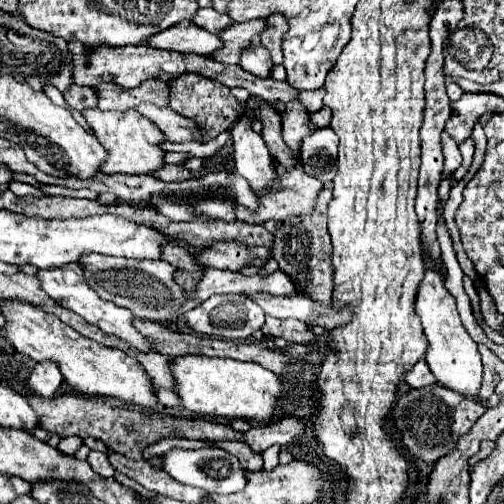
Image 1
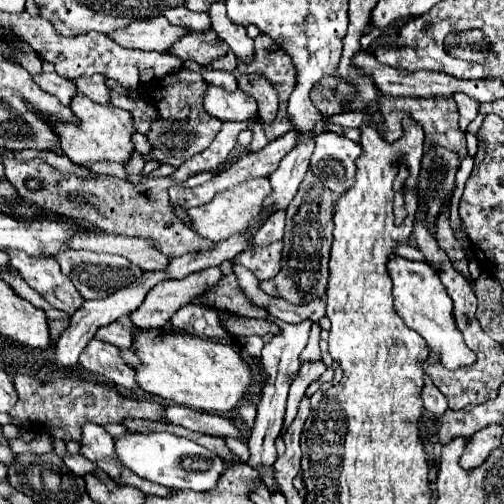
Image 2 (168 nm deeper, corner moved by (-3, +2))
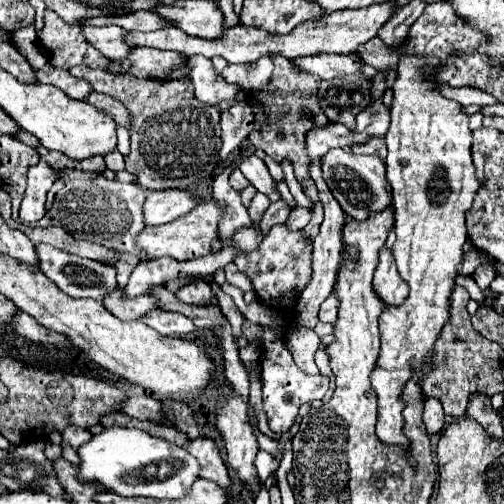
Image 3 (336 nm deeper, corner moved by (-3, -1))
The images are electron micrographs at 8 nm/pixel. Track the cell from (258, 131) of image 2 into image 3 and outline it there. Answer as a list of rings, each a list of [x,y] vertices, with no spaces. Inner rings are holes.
[[[249,156],[247,160],[241,162],[239,168],[241,168],[241,172],[245,174],[245,178],[247,178],[259,192],[263,192],[263,194],[269,196],[271,202],[275,202],[275,200],[279,198],[279,192],[277,192],[277,188],[275,188],[275,182],[273,182],[273,178],[269,176],[269,170],[267,170],[267,166],[265,166],[263,160],[259,160],[257,156]]]

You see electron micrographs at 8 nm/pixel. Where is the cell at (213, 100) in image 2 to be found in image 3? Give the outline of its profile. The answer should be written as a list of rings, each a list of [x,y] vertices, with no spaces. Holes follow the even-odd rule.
[[[191,56],[187,58],[191,66],[191,80],[195,86],[195,98],[201,104],[211,104],[219,108],[223,100],[235,100],[237,86],[229,84],[223,76],[213,70],[213,62],[205,56]]]

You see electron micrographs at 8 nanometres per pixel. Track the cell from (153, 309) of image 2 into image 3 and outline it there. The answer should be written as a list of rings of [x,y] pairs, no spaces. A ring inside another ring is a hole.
[[[115,290],[113,294],[109,294],[103,302],[105,302],[105,308],[111,314],[115,314],[119,320],[141,320],[143,314],[159,308],[155,296],[151,296],[151,294],[137,296],[131,300],[123,300],[121,290]]]

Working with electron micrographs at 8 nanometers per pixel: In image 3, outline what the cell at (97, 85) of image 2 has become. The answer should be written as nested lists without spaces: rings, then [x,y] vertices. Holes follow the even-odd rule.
[[[45,66],[43,70],[37,70],[37,78],[43,84],[51,84],[57,86],[59,90],[63,90],[67,96],[75,98],[75,100],[85,100],[89,96],[89,92],[93,90],[91,84],[87,84],[87,80],[79,80],[75,76],[71,76],[65,70],[57,70],[53,66]]]

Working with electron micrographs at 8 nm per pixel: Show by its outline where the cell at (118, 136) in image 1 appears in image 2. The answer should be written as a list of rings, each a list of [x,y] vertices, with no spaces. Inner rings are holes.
[[[77,93],[69,103],[73,115],[79,119],[79,125],[71,125],[61,121],[55,115],[43,115],[45,121],[51,125],[53,133],[59,137],[59,147],[73,163],[89,163],[89,161],[117,161],[123,163],[133,153],[131,135],[135,133],[131,125],[131,113],[117,109],[113,105],[99,105],[89,97]]]

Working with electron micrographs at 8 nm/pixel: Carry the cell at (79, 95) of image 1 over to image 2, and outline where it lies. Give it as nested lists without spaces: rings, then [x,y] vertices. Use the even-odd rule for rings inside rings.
[[[55,71],[53,73],[39,73],[39,75],[31,75],[31,79],[49,95],[55,95],[63,105],[67,105],[67,101],[71,101],[71,97],[77,93],[75,85],[71,81],[67,81],[65,77],[59,77]]]

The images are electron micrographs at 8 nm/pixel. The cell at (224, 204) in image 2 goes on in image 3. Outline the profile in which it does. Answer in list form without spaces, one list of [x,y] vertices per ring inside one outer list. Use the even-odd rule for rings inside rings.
[[[215,200],[201,202],[197,208],[193,208],[187,216],[177,218],[173,222],[161,224],[161,226],[147,226],[139,238],[137,244],[151,256],[151,258],[161,258],[161,256],[171,256],[175,260],[191,260],[199,258],[211,252],[213,240],[219,238],[219,220],[223,218],[223,206]]]

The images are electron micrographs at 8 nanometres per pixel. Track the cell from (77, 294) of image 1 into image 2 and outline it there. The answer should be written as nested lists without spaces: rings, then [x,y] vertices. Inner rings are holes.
[[[1,249],[9,255],[9,265],[19,273],[19,277],[35,289],[47,303],[53,307],[67,311],[69,315],[79,309],[83,303],[83,297],[79,297],[79,291],[63,277],[59,263],[51,257],[31,257],[19,249]]]

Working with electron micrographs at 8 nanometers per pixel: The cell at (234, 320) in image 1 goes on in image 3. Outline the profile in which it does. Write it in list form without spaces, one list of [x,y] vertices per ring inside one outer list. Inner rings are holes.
[[[153,310],[153,312],[145,314],[141,320],[163,336],[187,336],[187,334],[195,332],[195,324],[179,312]]]

